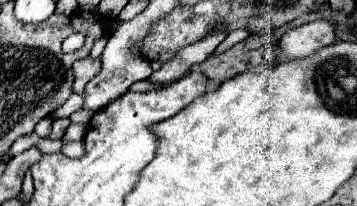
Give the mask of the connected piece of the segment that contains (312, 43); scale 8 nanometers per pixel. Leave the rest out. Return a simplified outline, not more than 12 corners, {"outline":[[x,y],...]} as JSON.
{"outline":[[315,20],[287,30],[279,48],[307,58],[335,42],[335,28]]}

